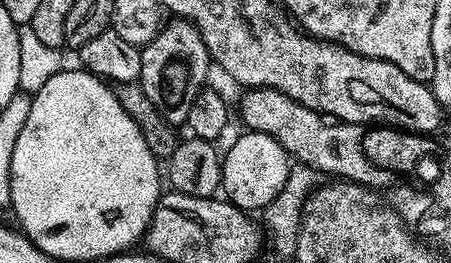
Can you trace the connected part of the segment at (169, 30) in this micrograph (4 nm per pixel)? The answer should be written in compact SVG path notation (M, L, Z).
M170 19L142 50L142 66L138 81L142 93L154 104L154 109L170 125L181 126L188 119L196 95L207 88L206 76L212 70L212 58L202 33L190 19Z

